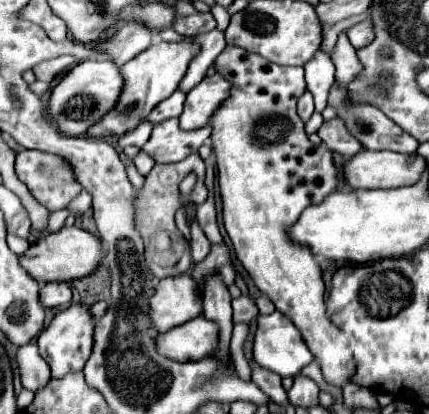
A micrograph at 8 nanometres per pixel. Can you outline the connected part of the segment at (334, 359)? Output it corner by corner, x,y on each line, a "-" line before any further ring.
233,45
223,49
215,67
233,85
231,97
211,117
211,143
217,155
223,221
235,255
257,289
299,327
309,351
321,361
325,381
343,387
357,367
351,347
341,329
327,317
321,267
307,247
295,245
287,237
287,229
299,219
301,211
321,203
341,183
331,151
311,145
303,129
305,123
295,111
297,99
307,89
303,67
281,67

